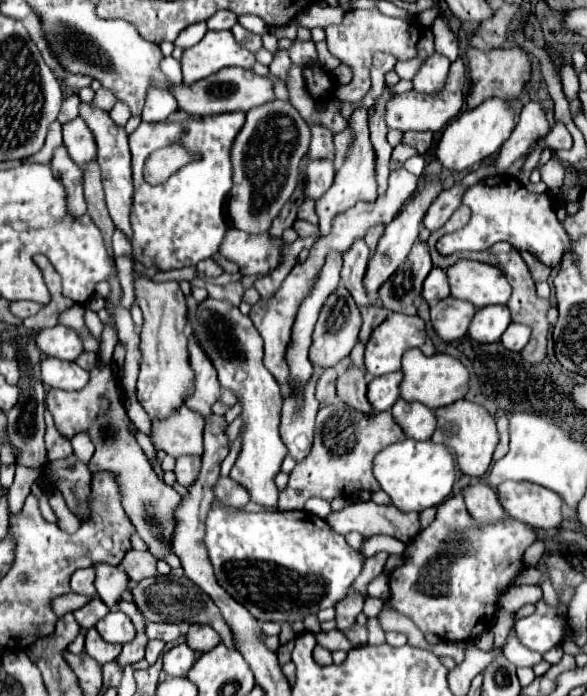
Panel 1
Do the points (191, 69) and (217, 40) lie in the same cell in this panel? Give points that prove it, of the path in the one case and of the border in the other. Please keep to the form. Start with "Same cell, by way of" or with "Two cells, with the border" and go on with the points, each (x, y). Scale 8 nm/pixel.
Same cell, by way of (196, 72)

